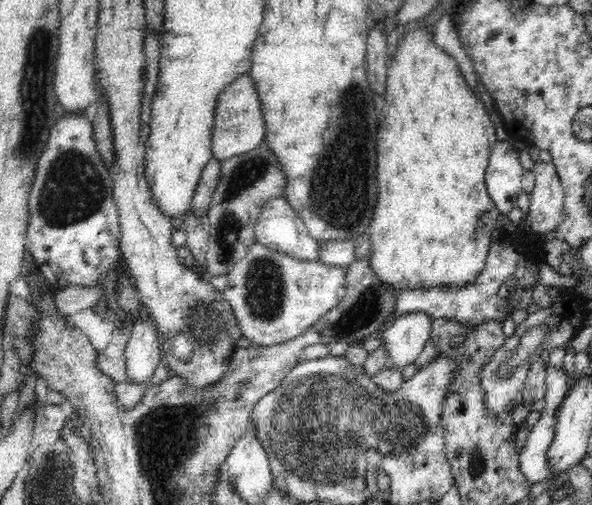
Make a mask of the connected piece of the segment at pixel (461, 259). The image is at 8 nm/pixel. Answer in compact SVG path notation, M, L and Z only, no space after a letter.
M432 26L429 28L420 27L417 30L404 32L404 38L399 41L395 56L387 68L386 103L379 113L378 144L376 144L376 182L377 182L377 203L370 224L370 269L376 279L389 284L392 289L404 293L411 289L430 289L435 287L464 287L476 279L485 268L487 255L491 246L492 232L497 228L497 218L500 214L493 200L488 194L485 185L485 172L489 163L489 154L498 138L496 137L496 124L490 120L486 107L474 95L456 61L452 56L440 50L432 39Z

